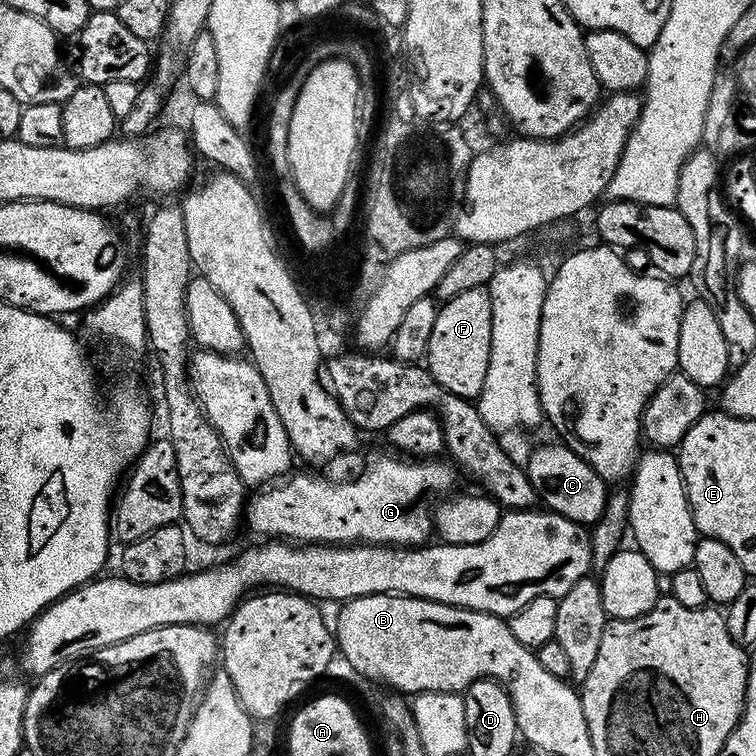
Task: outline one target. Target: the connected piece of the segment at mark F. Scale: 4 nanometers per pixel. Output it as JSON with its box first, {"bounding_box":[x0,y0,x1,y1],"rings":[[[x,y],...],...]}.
{"bounding_box":[426,287,491,401],"rings":[[[487,287],[466,290],[466,294],[458,294],[458,298],[450,298],[439,305],[428,343],[426,367],[447,392],[471,401],[479,397],[490,366],[491,321]]]}

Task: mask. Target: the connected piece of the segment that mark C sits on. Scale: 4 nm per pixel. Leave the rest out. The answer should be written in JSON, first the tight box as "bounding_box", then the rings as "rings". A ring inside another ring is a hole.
{"bounding_box":[524,444,609,526],"rings":[[[548,444],[536,449],[524,464],[539,501],[549,510],[576,524],[592,526],[599,521],[609,496],[607,481],[564,444]]]}

